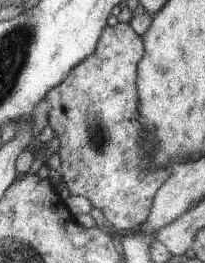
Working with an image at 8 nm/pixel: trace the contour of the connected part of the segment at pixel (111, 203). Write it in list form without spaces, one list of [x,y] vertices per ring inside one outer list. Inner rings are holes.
[[[130,22],[115,26],[106,25],[101,32],[95,51],[78,63],[70,74],[46,95],[44,107],[55,135],[60,139],[58,150],[62,159],[60,173],[63,182],[74,196],[85,196],[92,206],[104,213],[104,226],[110,230],[131,231],[137,229],[150,214],[157,190],[170,177],[169,167],[151,170],[146,163],[143,128],[138,114],[138,87],[136,69],[144,54],[144,39]]]

